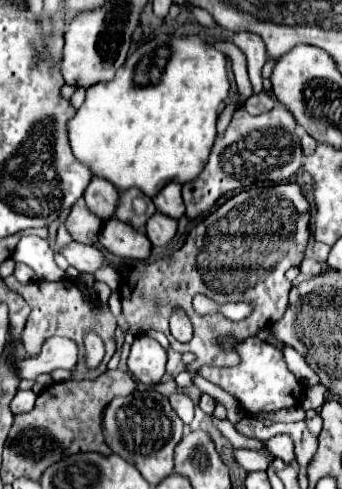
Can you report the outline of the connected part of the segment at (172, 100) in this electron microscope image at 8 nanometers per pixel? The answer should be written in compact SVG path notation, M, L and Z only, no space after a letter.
M158 33L152 41L142 43L128 59L126 63L116 71L116 77L108 83L98 83L94 87L90 87L86 91L86 99L82 103L82 107L76 111L74 119L70 119L68 125L68 143L70 149L74 153L74 157L80 163L86 163L92 171L92 175L108 179L120 193L130 189L130 187L138 187L144 195L158 195L158 191L162 191L162 187L166 187L168 183L188 183L190 179L196 179L202 173L202 167L206 165L206 159L210 155L210 149L214 145L214 137L216 137L216 119L218 119L218 109L222 105L222 101L228 97L228 89L230 89L230 81L226 75L226 55L216 51L212 45L208 45L206 41L202 41L196 35L188 35L188 37L178 37L178 35L168 35L168 33Z

